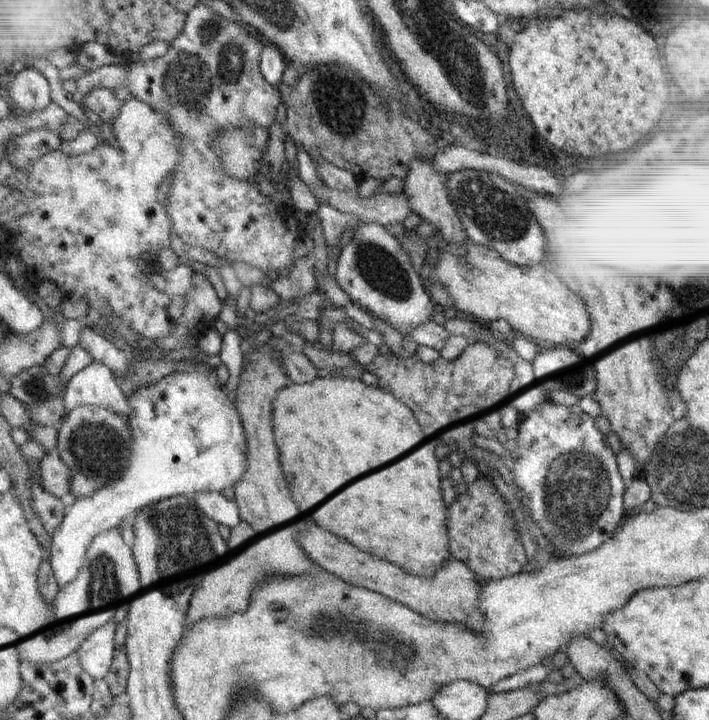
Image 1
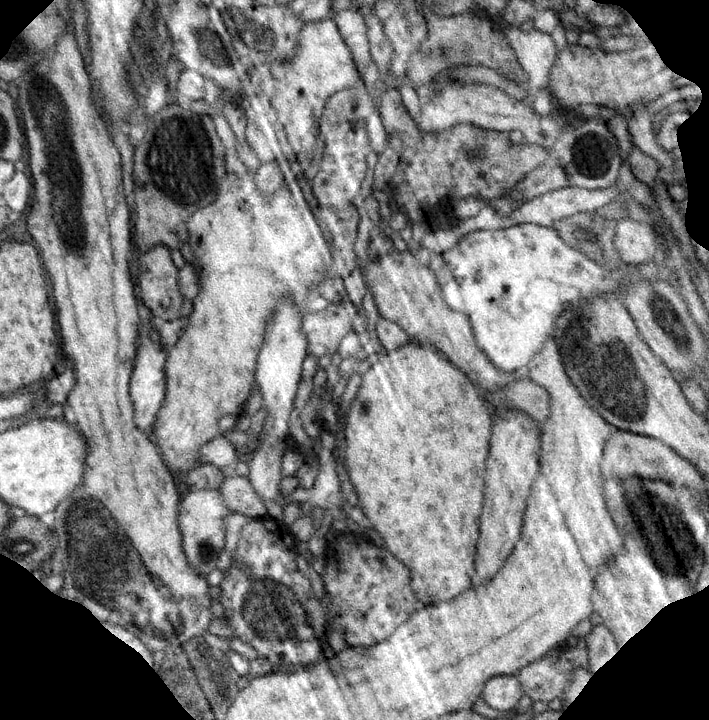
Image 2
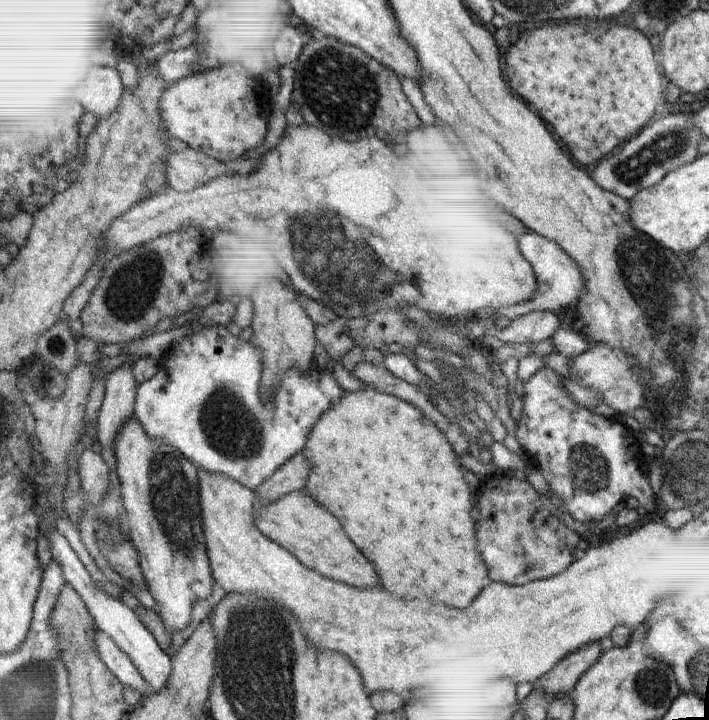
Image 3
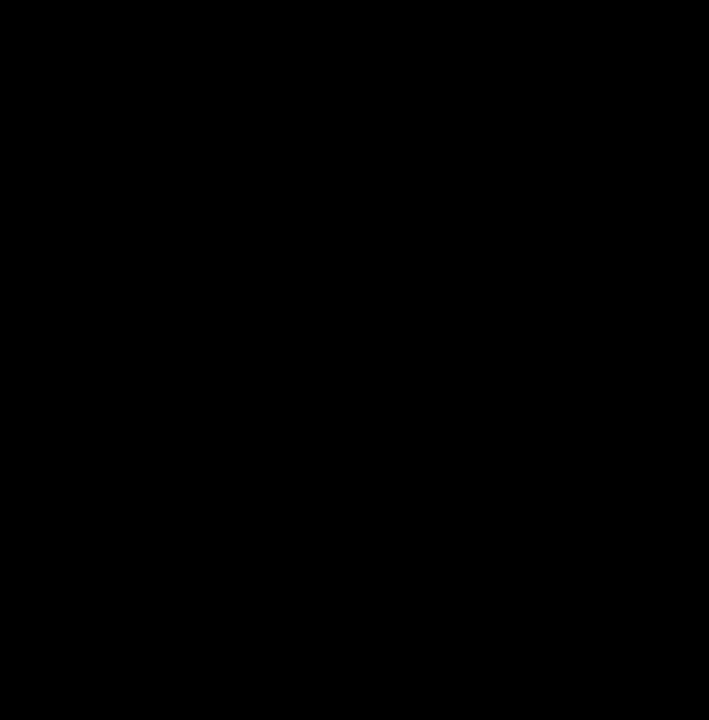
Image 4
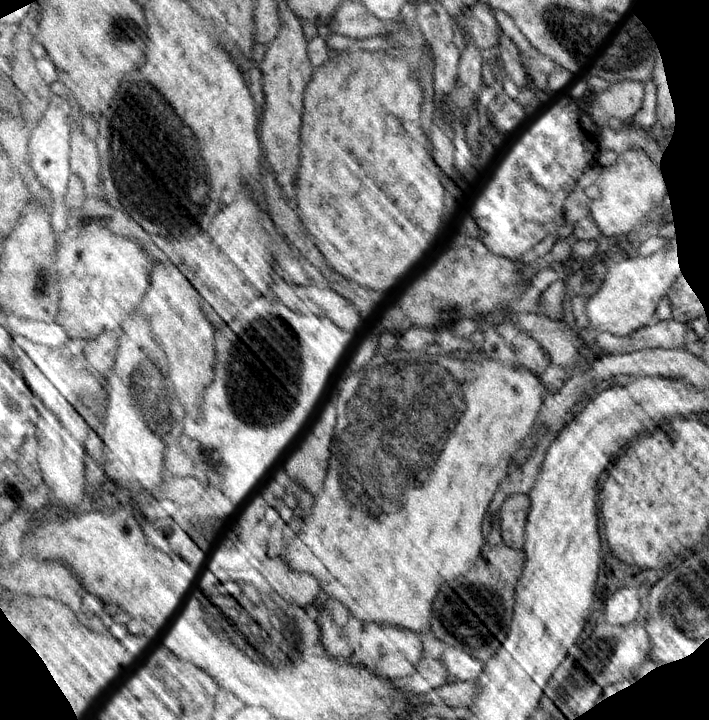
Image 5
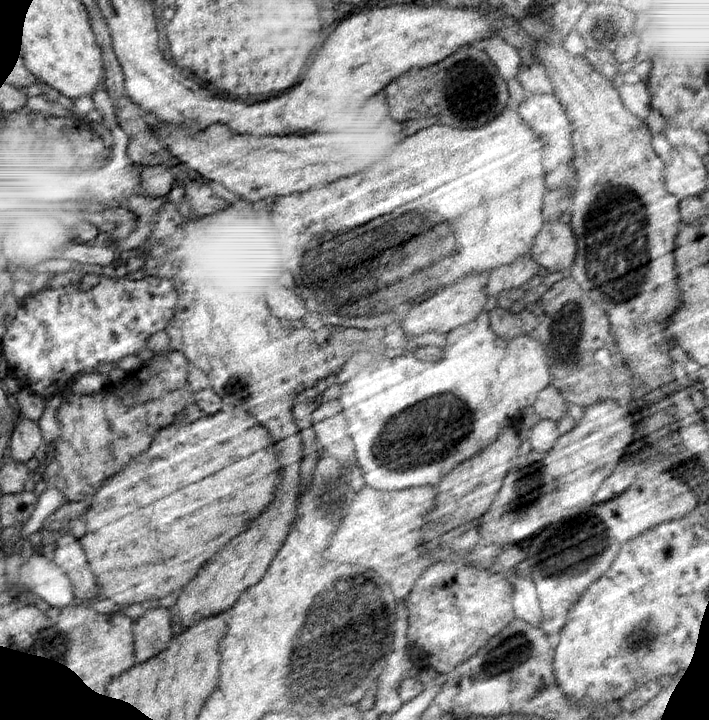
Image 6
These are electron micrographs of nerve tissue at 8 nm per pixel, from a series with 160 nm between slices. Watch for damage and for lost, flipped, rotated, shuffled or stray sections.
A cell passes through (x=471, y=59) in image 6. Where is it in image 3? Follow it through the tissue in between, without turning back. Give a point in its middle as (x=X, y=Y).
(x=341, y=93)

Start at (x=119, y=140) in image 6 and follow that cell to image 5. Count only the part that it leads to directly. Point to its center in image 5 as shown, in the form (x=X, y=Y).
(x=626, y=302)

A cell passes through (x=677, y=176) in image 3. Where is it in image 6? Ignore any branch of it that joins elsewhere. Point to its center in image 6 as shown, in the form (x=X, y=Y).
(x=55, y=30)

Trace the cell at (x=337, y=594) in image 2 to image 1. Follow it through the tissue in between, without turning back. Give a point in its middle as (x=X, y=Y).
(x=482, y=533)

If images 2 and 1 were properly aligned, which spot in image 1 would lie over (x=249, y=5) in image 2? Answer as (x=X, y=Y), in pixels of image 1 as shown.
(x=183, y=35)

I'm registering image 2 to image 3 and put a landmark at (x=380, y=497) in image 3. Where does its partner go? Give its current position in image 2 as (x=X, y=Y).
(x=431, y=477)

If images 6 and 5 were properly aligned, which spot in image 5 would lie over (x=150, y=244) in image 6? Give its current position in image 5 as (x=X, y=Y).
(x=567, y=276)

